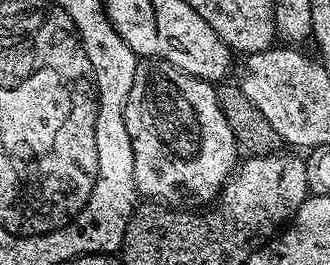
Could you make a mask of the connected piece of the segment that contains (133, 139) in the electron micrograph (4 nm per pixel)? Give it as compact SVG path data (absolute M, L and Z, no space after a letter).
M160 58L137 61L134 84L130 84L124 105L124 123L134 152L136 189L143 197L145 194L145 199L163 200L172 204L176 190L192 190L194 197L208 202L215 194L217 197L223 191L224 183L237 169L238 143L230 124L226 124L226 116L216 95L216 86L211 82L203 82Z

